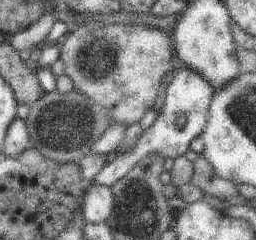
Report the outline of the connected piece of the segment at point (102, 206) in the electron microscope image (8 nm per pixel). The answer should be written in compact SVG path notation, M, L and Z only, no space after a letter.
M99 183L90 185L84 202L84 214L88 223L108 221L115 212L117 195L113 187Z

